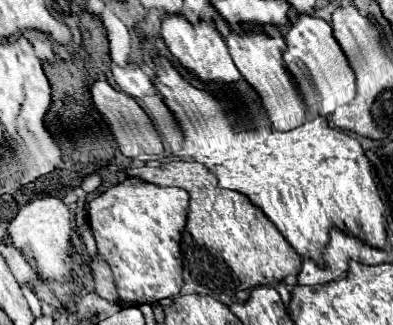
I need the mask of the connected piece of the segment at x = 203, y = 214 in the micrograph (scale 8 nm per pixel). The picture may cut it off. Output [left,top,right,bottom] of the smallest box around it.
[128,160,302,294]

